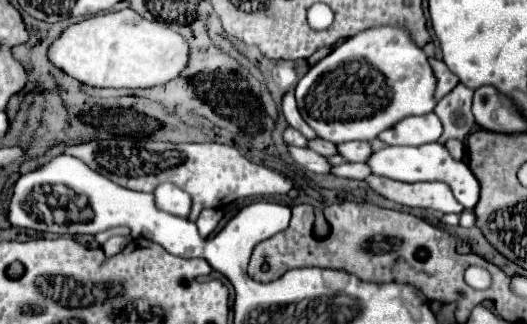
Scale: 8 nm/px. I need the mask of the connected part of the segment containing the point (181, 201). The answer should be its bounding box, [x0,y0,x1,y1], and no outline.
[154,183,192,217]

